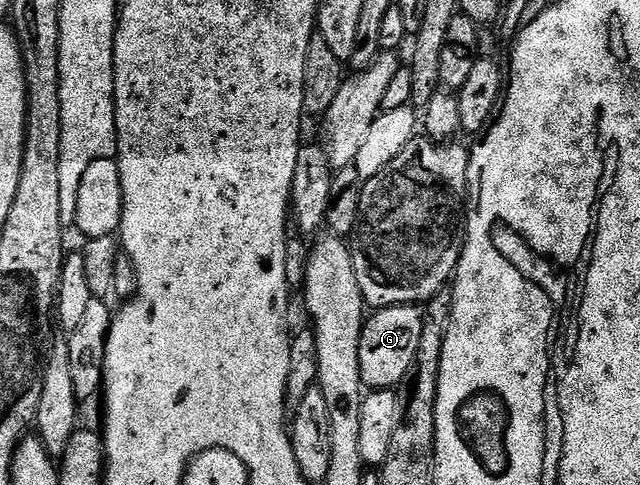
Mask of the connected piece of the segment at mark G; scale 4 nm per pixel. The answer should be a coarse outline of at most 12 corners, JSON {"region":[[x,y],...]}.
{"region":[[420,305],[388,306],[361,327],[369,390],[400,387],[423,336]]}

